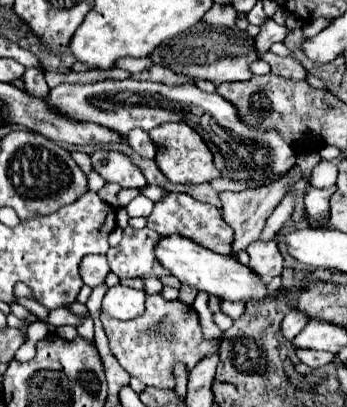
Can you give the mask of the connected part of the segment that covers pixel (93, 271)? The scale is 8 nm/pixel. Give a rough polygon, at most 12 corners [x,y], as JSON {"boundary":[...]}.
{"boundary":[[87,256],[81,278],[87,286],[99,286],[109,274],[105,256]]}

